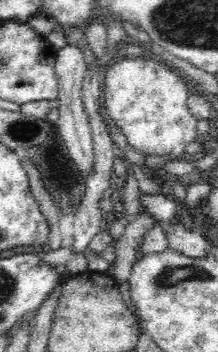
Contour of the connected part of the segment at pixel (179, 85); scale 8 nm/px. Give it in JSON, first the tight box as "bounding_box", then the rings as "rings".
{"bounding_box":[104,57,199,158],"rings":[[[120,57],[108,64],[104,80],[107,118],[116,122],[115,126],[137,152],[181,158],[190,142],[199,141],[198,120],[188,107],[193,90],[181,74],[168,69],[166,63],[159,63],[157,59]]]}

